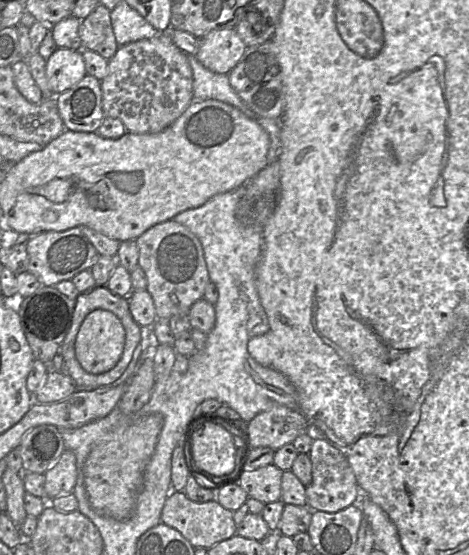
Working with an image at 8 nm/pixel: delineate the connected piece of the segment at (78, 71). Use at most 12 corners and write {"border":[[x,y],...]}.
{"border":[[57,48],[46,62],[55,96],[87,75],[82,51]]}

